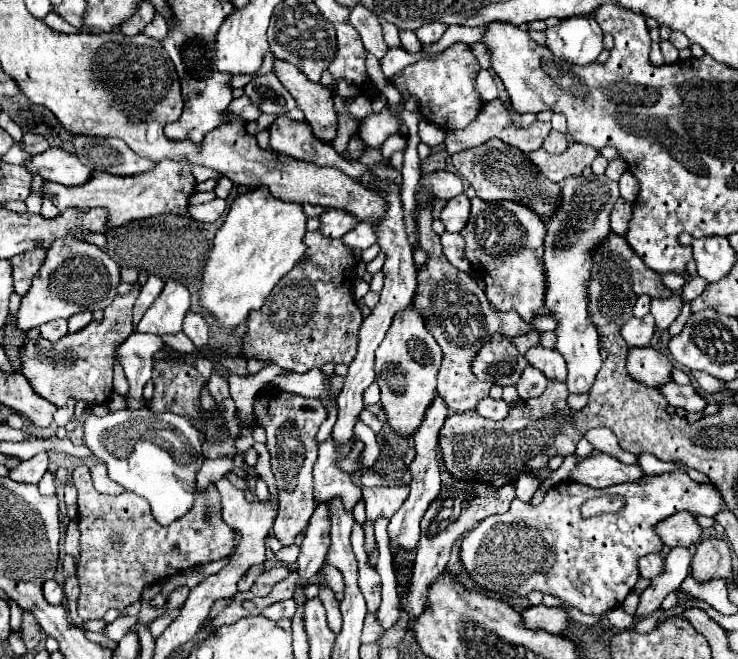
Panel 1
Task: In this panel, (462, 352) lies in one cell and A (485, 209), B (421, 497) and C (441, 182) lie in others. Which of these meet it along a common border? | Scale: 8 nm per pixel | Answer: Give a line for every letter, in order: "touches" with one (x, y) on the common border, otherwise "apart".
A: touches (515, 312)
B: touches (445, 402)
C: touches (428, 191)

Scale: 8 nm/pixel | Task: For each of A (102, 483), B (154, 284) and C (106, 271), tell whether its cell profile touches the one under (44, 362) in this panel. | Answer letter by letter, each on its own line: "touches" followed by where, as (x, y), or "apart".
A: apart
B: touches (133, 306)
C: touches (110, 302)

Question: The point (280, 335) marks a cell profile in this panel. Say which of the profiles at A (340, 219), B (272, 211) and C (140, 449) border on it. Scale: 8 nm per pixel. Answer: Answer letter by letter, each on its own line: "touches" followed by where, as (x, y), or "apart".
A: touches (328, 236)
B: touches (281, 277)
C: apart

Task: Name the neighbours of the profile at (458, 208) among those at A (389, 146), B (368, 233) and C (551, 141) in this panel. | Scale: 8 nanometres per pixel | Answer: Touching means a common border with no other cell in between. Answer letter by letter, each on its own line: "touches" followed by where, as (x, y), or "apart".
A: apart
B: apart
C: apart

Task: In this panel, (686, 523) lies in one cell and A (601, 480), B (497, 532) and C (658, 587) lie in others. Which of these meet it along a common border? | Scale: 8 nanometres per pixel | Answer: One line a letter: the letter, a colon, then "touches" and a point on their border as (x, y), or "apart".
A: apart
B: touches (664, 518)
C: touches (678, 545)

